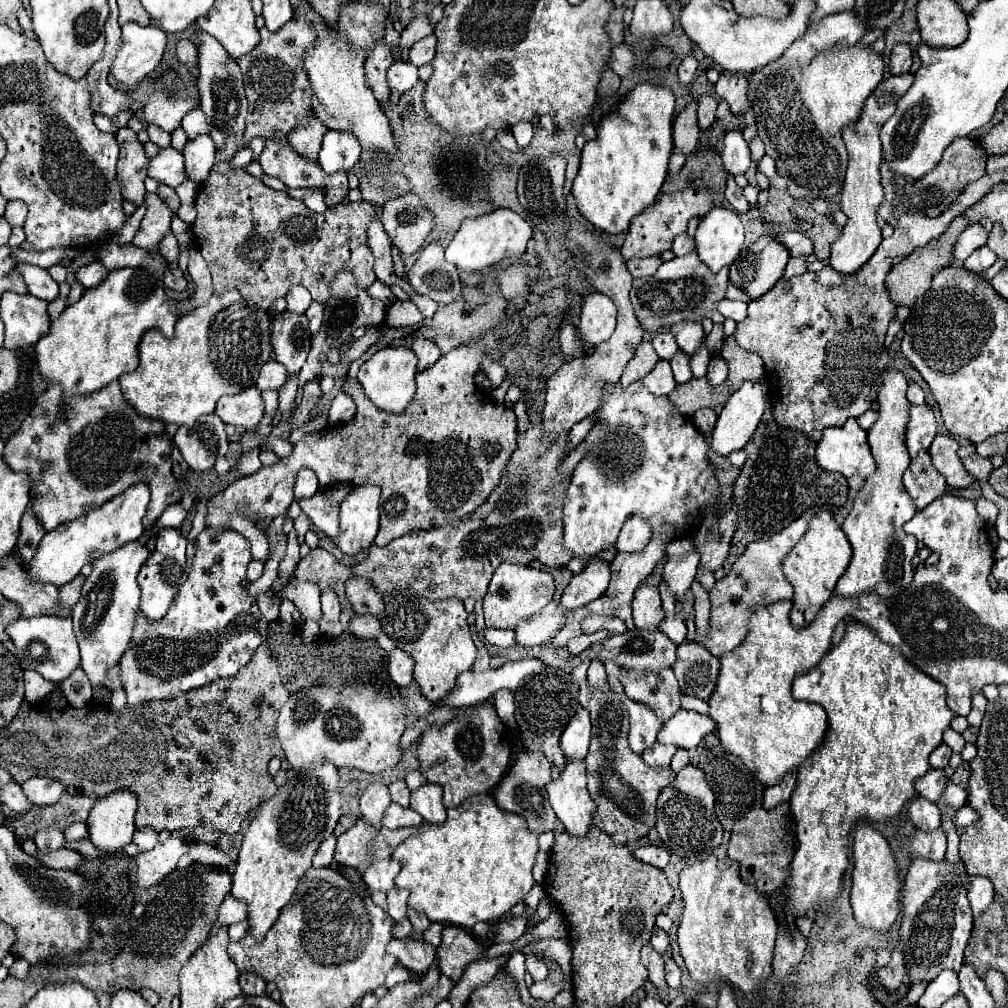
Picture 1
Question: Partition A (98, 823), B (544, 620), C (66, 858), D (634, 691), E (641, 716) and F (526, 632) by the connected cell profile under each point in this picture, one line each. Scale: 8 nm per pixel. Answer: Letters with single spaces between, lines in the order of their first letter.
A
B F
C
D
E

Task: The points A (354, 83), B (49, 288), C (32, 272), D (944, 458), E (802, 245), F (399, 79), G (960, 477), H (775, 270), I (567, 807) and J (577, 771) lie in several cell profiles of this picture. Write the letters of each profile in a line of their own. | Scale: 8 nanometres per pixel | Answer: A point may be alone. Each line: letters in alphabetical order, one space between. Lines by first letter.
A
B C
D G
E
F
H
I J

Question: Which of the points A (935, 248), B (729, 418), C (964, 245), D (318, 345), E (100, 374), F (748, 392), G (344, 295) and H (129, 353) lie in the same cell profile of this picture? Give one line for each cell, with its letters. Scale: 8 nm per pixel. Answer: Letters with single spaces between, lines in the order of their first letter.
A
B F
C
D G
E H

